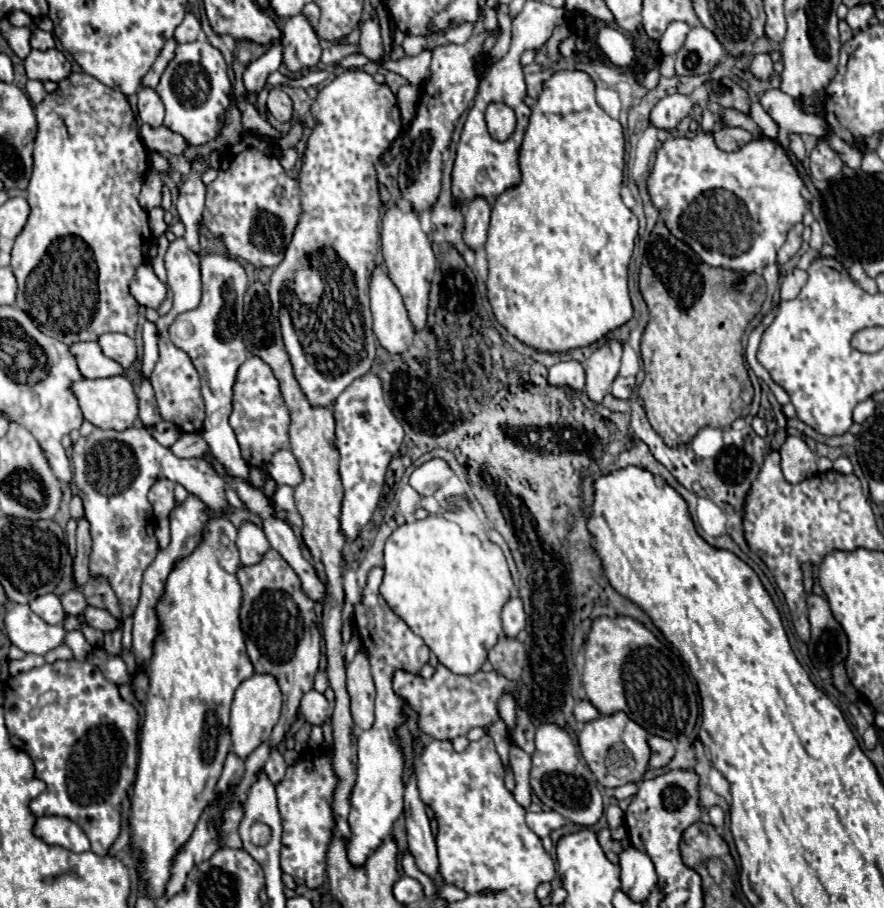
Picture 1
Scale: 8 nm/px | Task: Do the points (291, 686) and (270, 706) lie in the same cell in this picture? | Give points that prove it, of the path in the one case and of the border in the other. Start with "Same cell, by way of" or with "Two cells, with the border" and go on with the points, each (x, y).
Two cells, with the border (245, 760), (264, 741), (268, 741), (274, 727), (279, 723), (283, 705), (283, 693), (276, 677), (270, 675), (270, 673), (255, 672)

